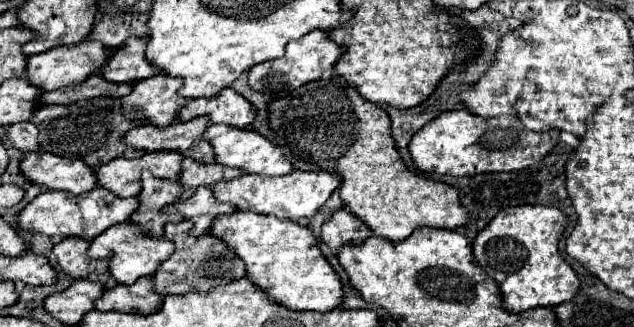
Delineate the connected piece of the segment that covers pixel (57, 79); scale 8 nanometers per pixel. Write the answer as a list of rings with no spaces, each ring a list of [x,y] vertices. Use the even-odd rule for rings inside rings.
[[[85,40],[85,42],[75,44],[75,46],[55,46],[55,48],[49,48],[47,52],[43,52],[43,54],[37,54],[37,56],[29,58],[27,78],[43,90],[57,90],[57,88],[63,88],[63,86],[79,84],[79,82],[87,80],[89,76],[93,76],[101,70],[101,66],[107,60],[107,52],[109,52],[107,46],[101,44],[101,42],[95,42],[95,40]]]

